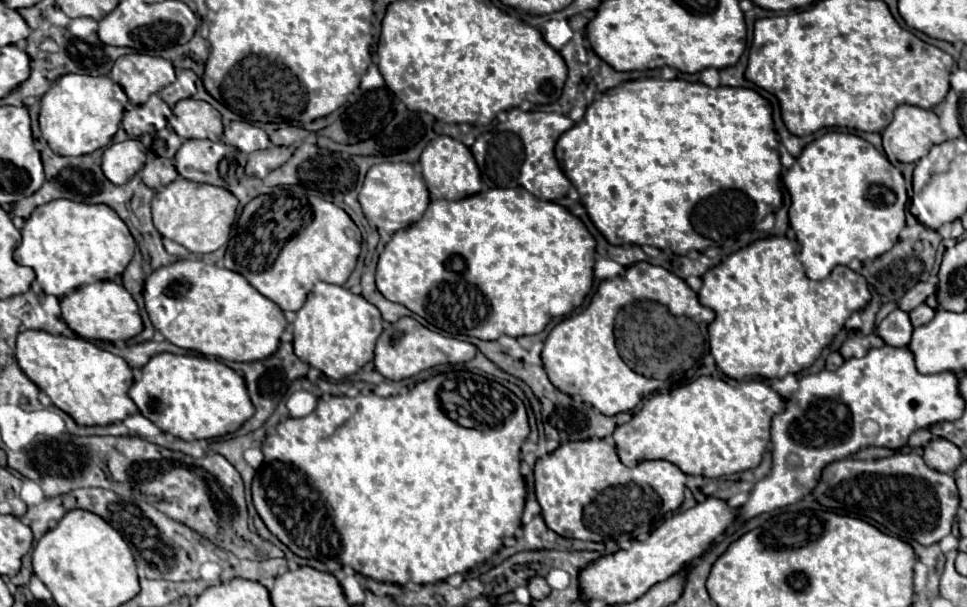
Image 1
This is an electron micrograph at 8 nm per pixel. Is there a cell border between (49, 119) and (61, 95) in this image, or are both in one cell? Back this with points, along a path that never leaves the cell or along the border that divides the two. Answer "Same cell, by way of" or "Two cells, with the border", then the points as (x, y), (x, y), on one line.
Same cell, by way of (56, 109)

